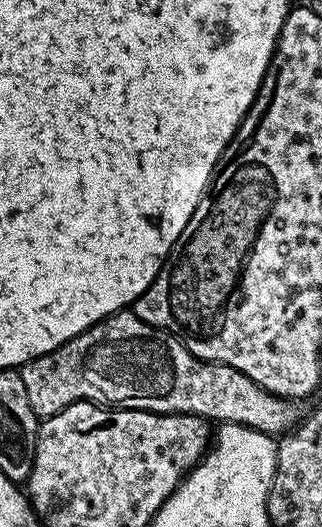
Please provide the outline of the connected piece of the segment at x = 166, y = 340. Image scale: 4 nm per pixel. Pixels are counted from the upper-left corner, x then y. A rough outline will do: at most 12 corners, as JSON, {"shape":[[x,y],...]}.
{"shape":[[134,311],[19,366],[40,419],[76,401],[283,435],[295,400]]}

